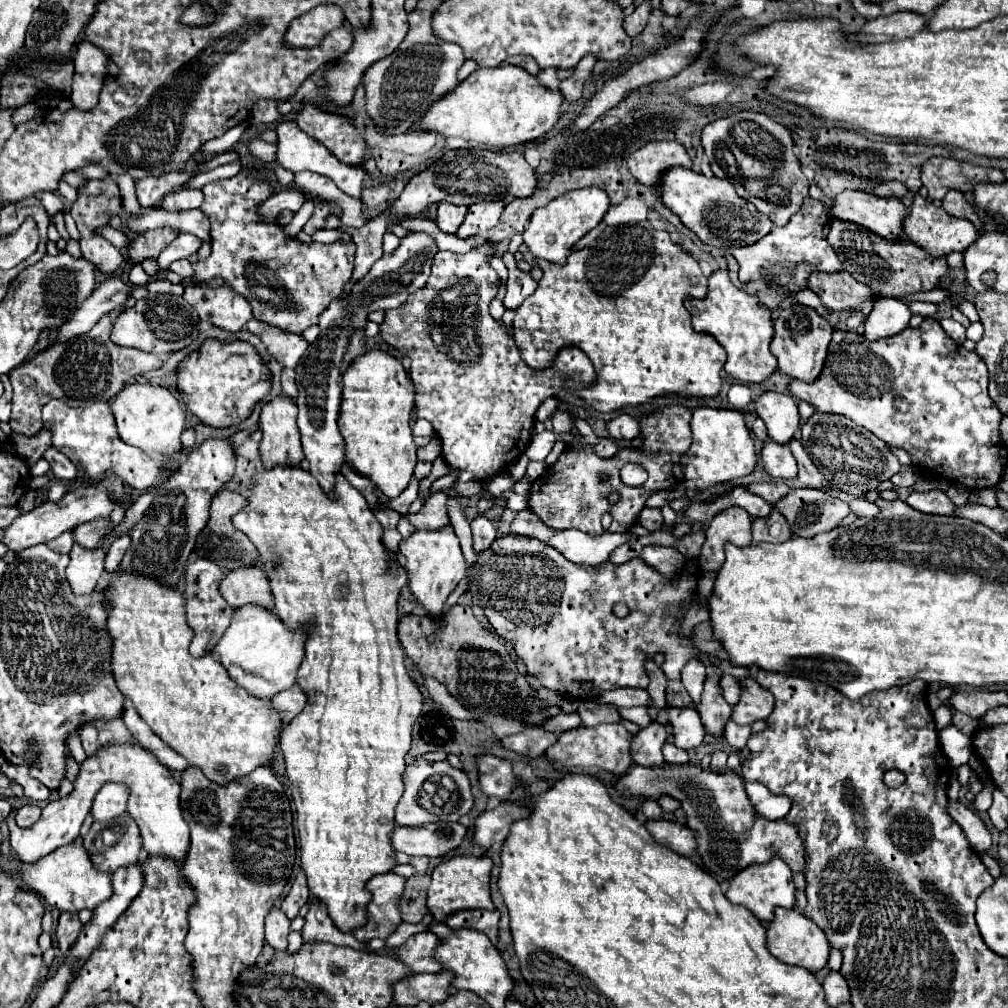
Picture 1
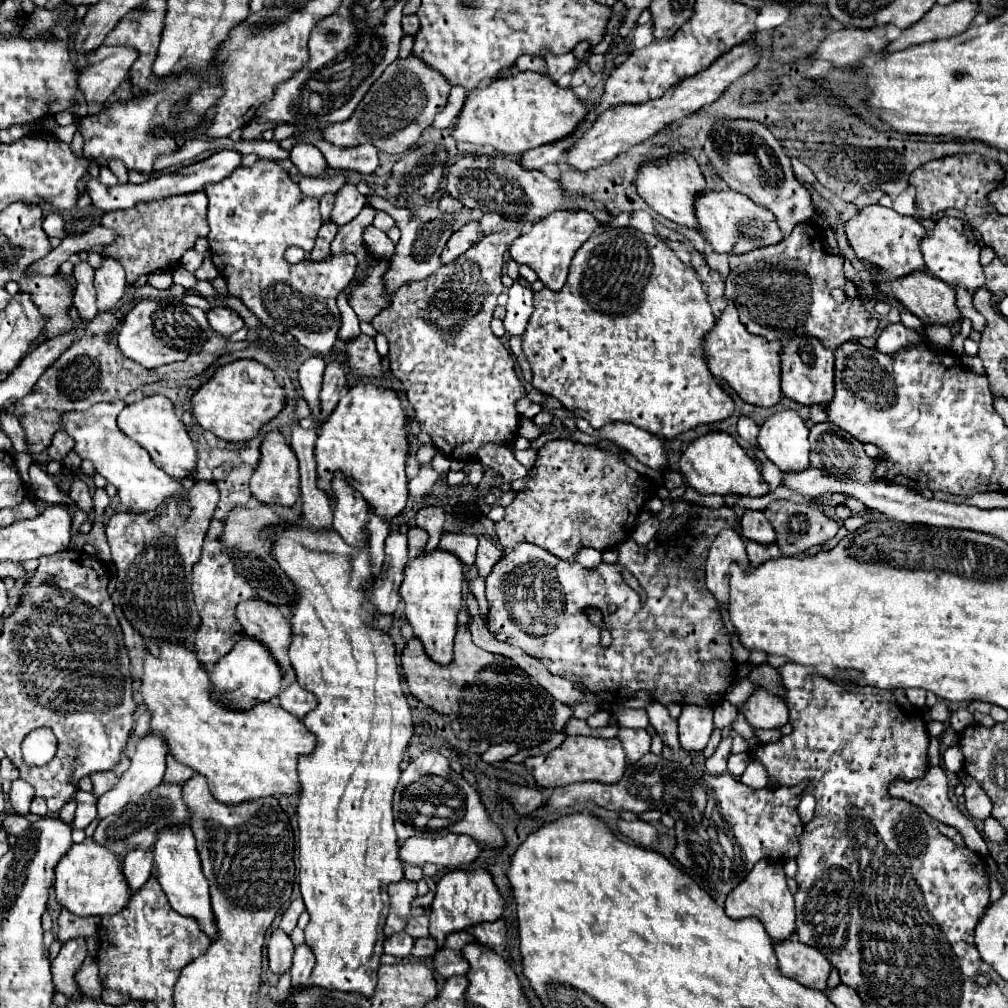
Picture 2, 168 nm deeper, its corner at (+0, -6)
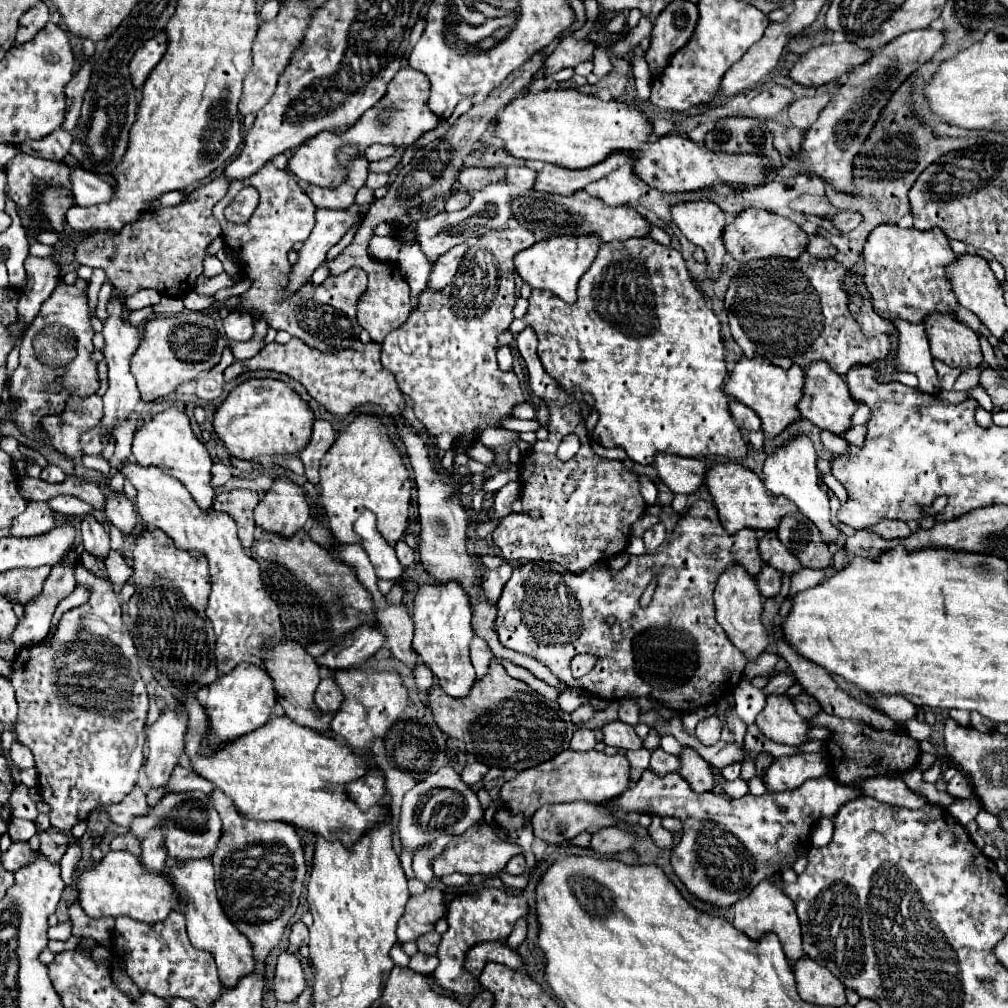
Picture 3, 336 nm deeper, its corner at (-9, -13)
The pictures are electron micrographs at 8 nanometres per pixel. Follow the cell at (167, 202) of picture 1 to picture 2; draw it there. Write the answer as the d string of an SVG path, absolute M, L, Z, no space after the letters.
M203 191L167 197L151 203L137 203L125 211L109 211L103 215L101 225L117 231L121 239L103 249L103 255L117 259L125 273L127 283L135 283L139 275L147 275L153 269L173 269L181 255L195 245L199 237L207 237L207 195Z

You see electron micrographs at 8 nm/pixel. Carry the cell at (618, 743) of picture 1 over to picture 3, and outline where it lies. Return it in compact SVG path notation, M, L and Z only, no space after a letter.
M564 750L550 762L542 762L534 768L522 770L516 774L516 778L504 782L500 788L500 802L510 810L510 814L522 814L526 820L534 816L534 812L542 804L562 804L562 802L574 802L574 800L584 800L584 802L594 802L594 804L604 804L612 798L618 798L630 782L630 764L626 756L614 754L608 756L598 750L588 750L588 752L574 752L574 750Z

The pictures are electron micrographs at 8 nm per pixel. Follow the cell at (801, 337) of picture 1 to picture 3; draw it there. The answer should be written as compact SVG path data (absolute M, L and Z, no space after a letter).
M814 362L806 368L806 386L804 386L804 398L798 404L800 414L816 424L820 430L830 430L832 434L844 434L852 428L852 414L856 412L858 404L854 398L850 398L846 382L830 370L826 362Z

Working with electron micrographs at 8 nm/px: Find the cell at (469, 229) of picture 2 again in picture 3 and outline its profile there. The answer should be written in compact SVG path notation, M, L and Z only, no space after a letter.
M466 244L454 246L446 254L442 254L442 258L438 258L438 262L434 262L432 274L428 278L428 288L430 290L442 290L452 280L452 276L456 274L458 264L460 264L460 260L462 260L466 250L468 250Z

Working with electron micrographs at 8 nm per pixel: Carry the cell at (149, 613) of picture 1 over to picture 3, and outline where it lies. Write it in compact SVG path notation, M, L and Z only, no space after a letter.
M196 700L182 704L182 708L188 710L186 754L190 756L194 770L226 792L244 818L288 822L326 840L340 840L348 850L352 850L370 828L390 822L390 792L386 792L382 802L368 812L362 812L348 798L346 784L366 776L370 762L354 752L344 740L318 734L292 722L288 716L278 716L244 738L216 750L212 756L202 756L202 736L208 730L206 712Z

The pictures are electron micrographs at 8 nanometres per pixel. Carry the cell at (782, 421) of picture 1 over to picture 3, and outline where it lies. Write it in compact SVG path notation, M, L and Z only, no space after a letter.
M798 436L794 440L790 440L786 446L778 448L774 454L770 454L764 462L764 484L766 488L776 494L776 496L786 496L790 502L794 502L798 506L798 510L816 524L816 528L820 530L822 542L828 544L838 544L842 532L838 530L838 526L832 522L832 514L830 514L830 502L828 502L828 494L826 490L822 490L820 482L818 482L818 468L816 468L816 450L812 446L812 440L808 436Z

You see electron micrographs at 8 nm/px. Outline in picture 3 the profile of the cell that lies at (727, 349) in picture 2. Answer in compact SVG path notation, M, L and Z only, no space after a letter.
M758 356L752 360L742 358L740 362L736 362L724 390L730 398L744 402L748 408L752 408L758 414L758 418L762 420L764 436L772 440L792 422L800 420L798 402L804 394L804 370L800 366L782 370L780 366L774 366L766 358L758 358Z

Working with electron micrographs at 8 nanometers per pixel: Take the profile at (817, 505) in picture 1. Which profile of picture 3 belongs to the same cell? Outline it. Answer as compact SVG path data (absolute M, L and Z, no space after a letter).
M786 514L776 532L778 540L786 546L786 550L790 550L800 560L804 568L822 570L830 566L830 546L820 540L818 528L810 520L798 514Z

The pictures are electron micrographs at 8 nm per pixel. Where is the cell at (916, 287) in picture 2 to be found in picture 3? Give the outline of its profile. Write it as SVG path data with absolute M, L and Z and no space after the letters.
M930 314L924 324L934 358L940 358L944 364L958 368L960 372L968 372L982 364L976 332L956 322L952 314Z

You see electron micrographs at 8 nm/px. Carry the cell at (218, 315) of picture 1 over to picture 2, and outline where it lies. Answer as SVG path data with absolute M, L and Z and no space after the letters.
M215 305L207 311L207 319L209 319L209 325L223 337L231 337L235 331L243 329L245 323L243 319L229 307L221 307L221 305Z

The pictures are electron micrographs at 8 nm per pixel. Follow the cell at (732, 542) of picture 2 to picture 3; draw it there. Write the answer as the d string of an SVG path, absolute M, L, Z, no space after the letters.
M728 566L728 570L720 576L714 590L714 608L718 624L724 628L730 642L746 656L748 662L754 662L762 652L766 652L770 636L762 624L762 596L758 592L756 580L742 566Z

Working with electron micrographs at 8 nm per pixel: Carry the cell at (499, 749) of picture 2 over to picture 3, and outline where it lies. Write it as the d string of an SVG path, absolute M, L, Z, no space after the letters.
M472 762L472 764L466 764L466 768L460 772L460 778L462 778L468 786L472 786L472 784L480 782L486 772L488 772L488 766L484 766L484 764L480 764L480 762Z

